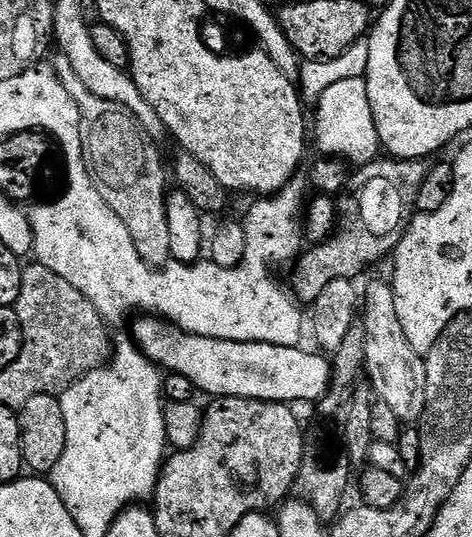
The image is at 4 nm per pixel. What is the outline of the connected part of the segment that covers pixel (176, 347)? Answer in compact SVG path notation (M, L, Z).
M140 314L132 324L131 339L137 348L153 360L161 369L177 372L190 378L190 382L201 392L209 392L209 397L233 396L247 400L264 400L275 404L296 406L299 400L318 402L328 393L328 384L332 380L332 366L327 355L319 351L307 352L304 346L268 345L262 342L226 341L212 337L200 337L186 332L179 324L171 323L155 314Z

